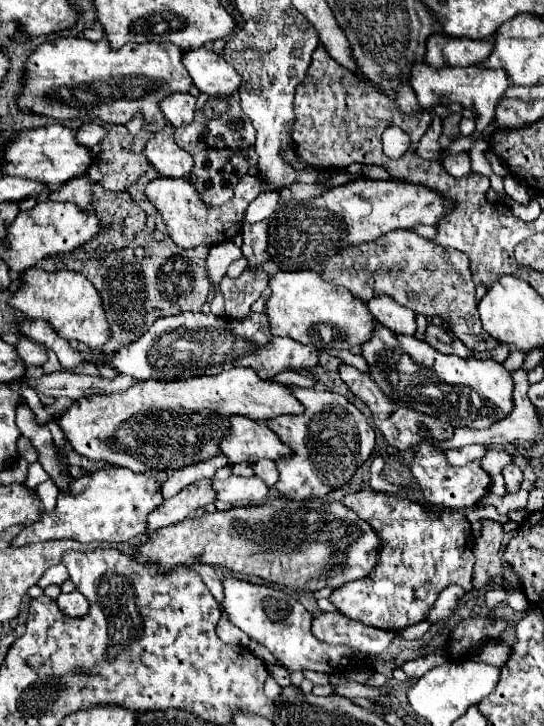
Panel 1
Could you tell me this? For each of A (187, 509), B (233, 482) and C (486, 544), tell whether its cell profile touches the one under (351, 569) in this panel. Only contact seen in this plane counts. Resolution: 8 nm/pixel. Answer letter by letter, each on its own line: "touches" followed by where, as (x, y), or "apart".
A: touches (174, 523)
B: touches (250, 505)
C: apart

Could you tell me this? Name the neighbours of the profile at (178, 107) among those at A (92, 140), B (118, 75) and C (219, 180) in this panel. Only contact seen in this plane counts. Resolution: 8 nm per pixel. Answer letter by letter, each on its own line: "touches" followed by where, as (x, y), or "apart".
A: apart
B: touches (163, 98)
C: touches (193, 116)

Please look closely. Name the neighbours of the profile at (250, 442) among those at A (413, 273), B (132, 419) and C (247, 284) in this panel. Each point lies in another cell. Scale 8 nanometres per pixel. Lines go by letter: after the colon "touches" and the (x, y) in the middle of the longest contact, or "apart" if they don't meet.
A: apart
B: touches (229, 426)
C: apart

